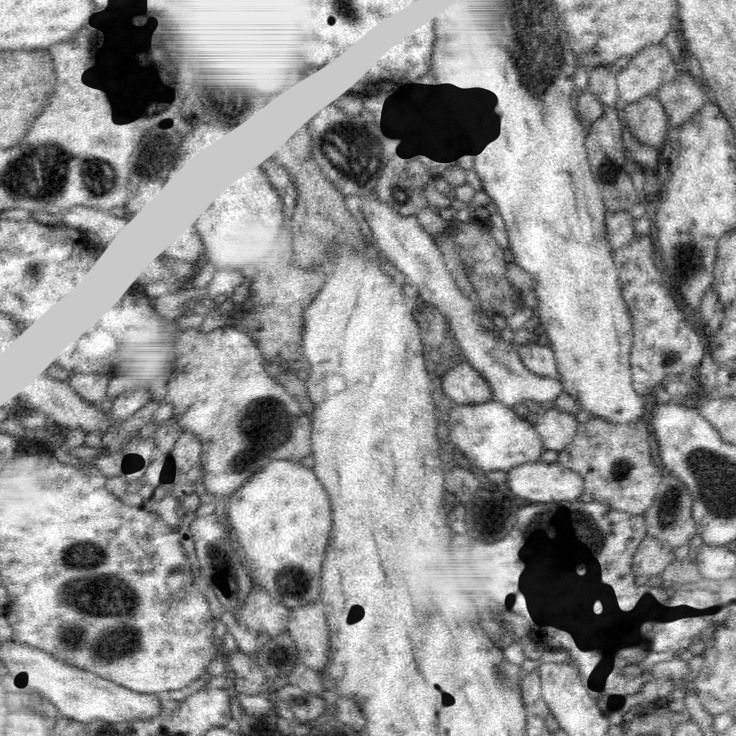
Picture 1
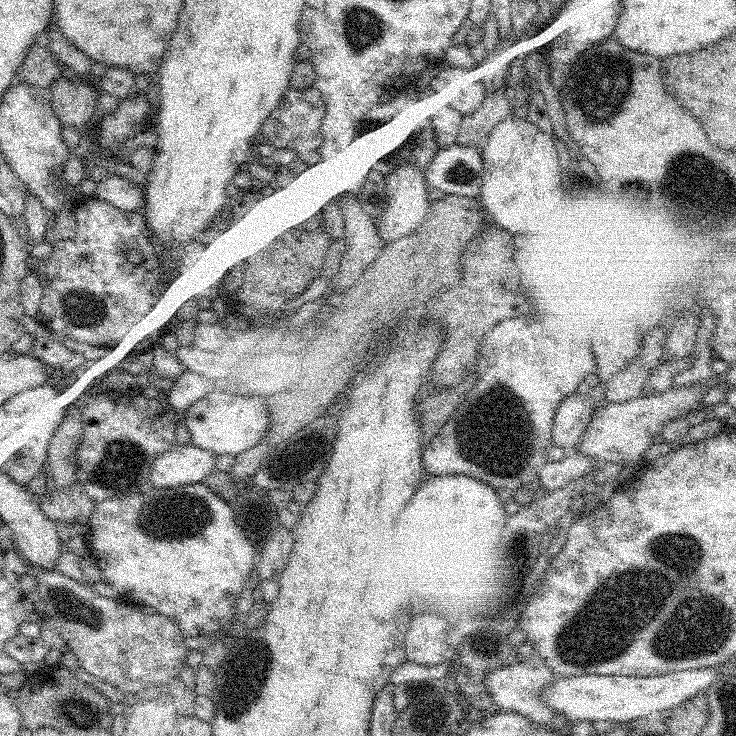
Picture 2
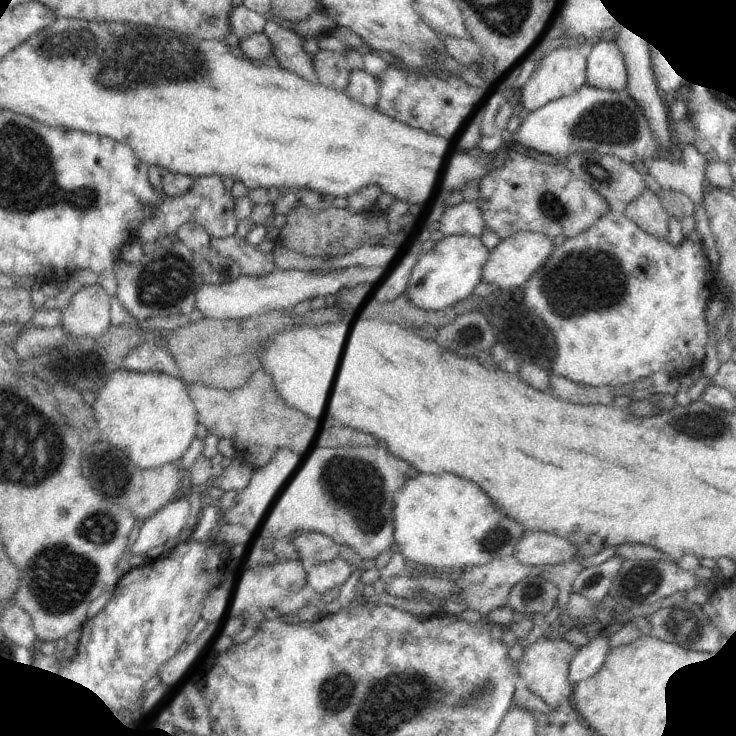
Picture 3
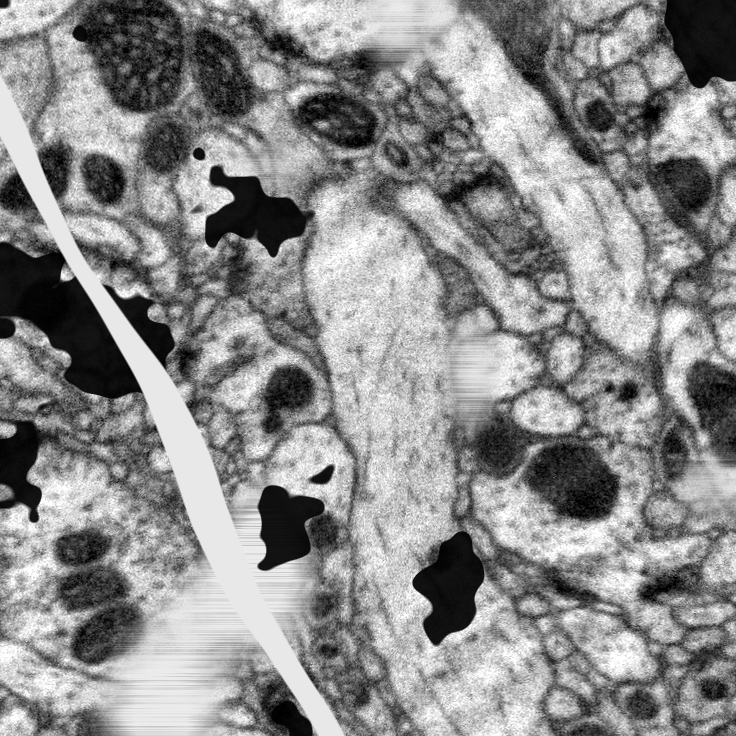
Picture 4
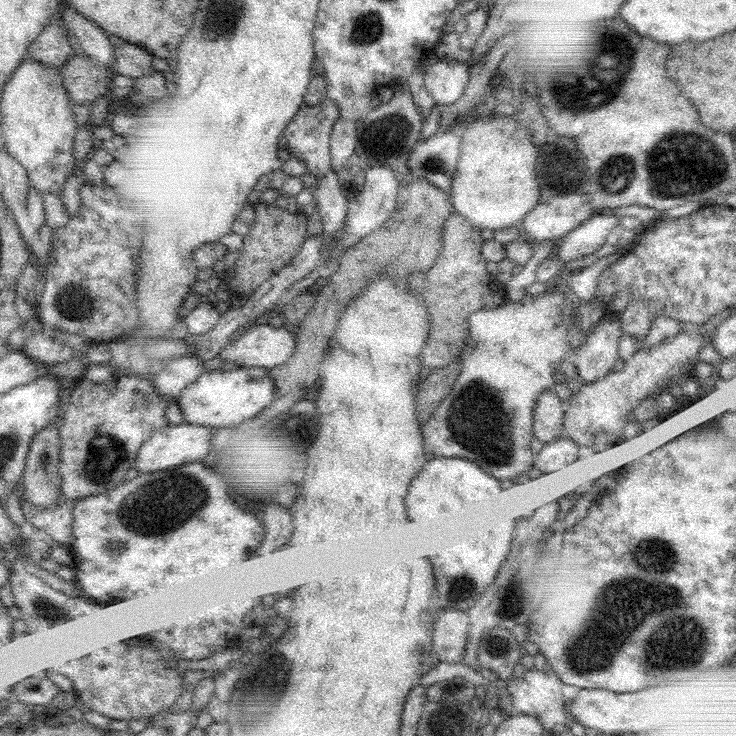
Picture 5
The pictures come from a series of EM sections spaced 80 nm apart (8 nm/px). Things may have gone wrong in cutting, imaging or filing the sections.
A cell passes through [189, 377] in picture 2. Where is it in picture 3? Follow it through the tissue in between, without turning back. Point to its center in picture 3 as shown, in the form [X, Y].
[464, 217]

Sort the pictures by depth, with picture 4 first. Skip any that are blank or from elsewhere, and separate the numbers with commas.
4, 1, 3, 5, 2

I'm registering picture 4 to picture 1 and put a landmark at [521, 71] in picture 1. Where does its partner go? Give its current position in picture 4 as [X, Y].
[511, 42]

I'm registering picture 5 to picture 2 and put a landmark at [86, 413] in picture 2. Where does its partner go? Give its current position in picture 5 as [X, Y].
[64, 408]

